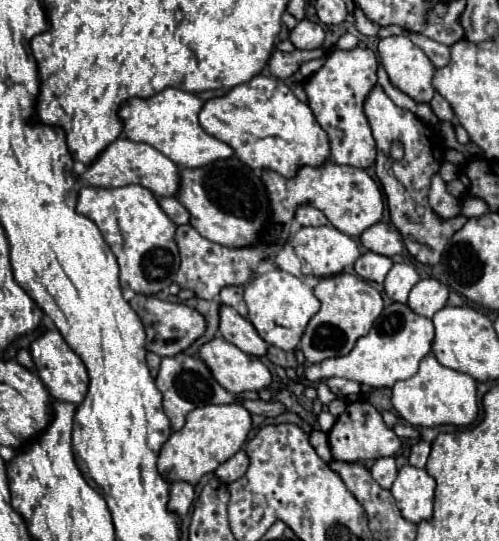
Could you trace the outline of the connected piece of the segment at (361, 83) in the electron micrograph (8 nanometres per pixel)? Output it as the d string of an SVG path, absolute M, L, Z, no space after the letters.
M353 48L347 52L337 50L327 58L319 72L303 80L309 108L313 110L321 128L327 132L331 144L331 160L337 164L363 170L375 164L377 144L363 110L363 102L377 84L377 68L379 60L369 48Z

